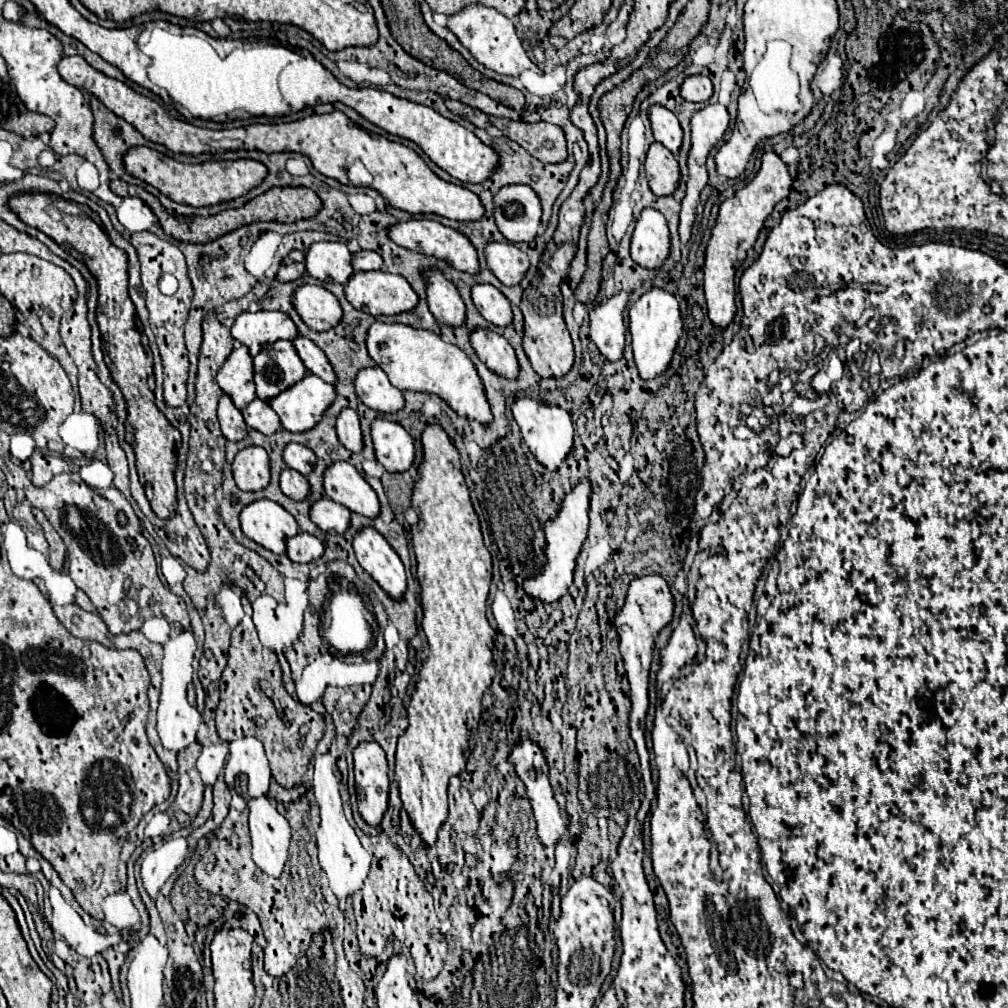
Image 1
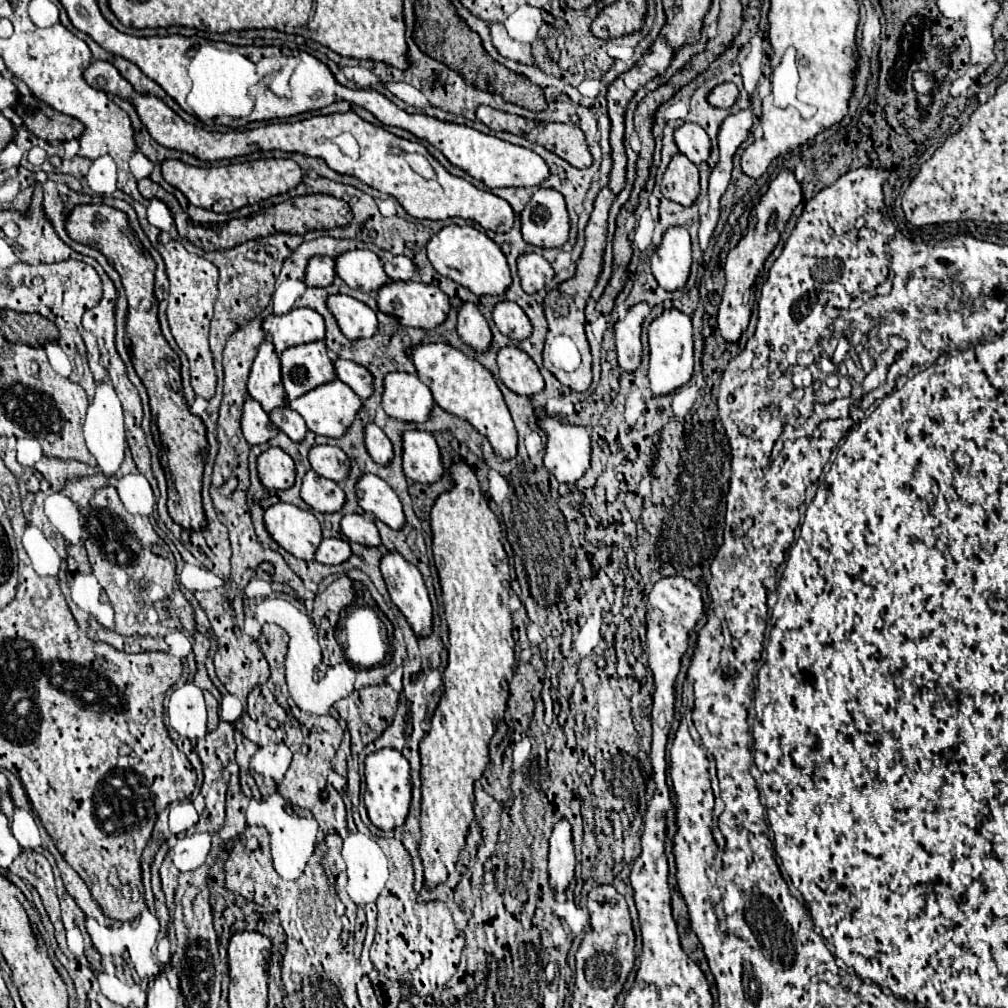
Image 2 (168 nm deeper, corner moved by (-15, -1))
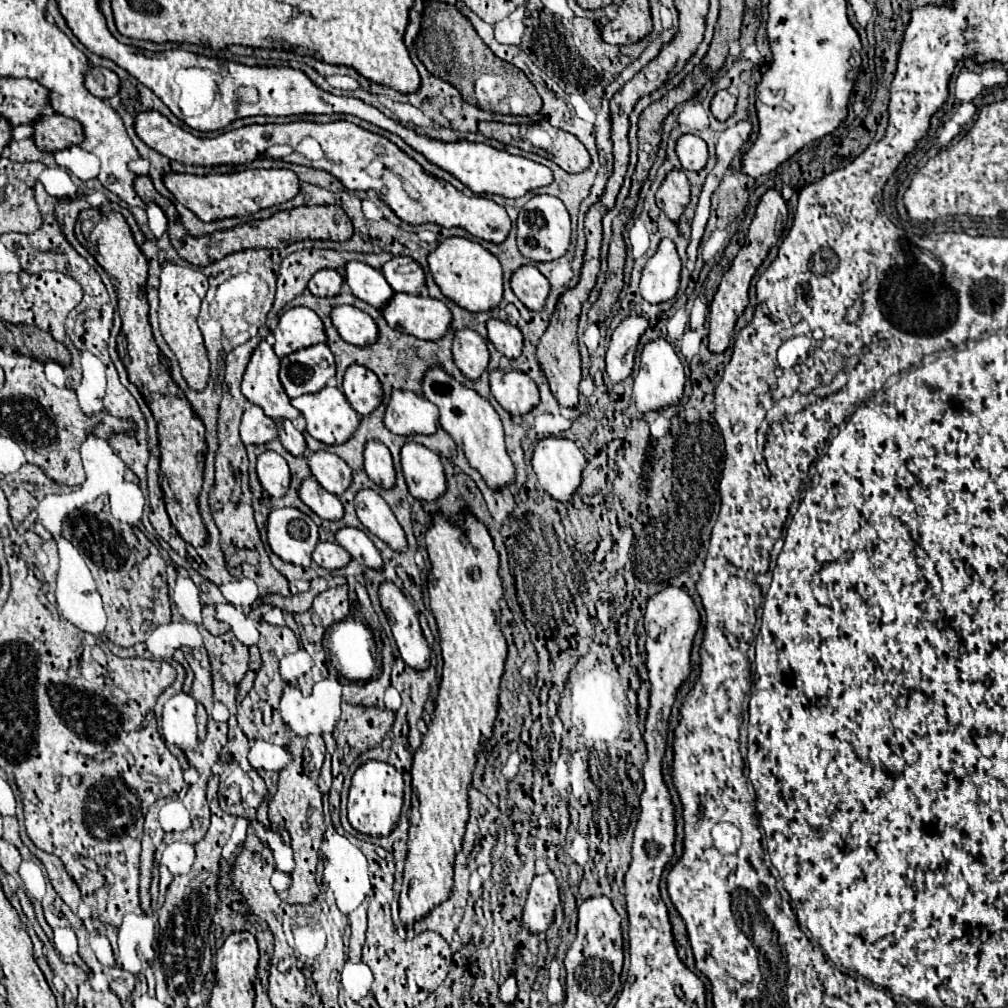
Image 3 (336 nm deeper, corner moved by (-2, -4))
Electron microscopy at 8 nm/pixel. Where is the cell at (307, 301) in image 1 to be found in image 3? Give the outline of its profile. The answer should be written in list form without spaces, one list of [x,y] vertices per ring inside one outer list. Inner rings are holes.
[[[336,306],[332,308],[330,318],[344,342],[356,346],[368,346],[376,342],[378,330],[374,320],[366,312],[354,306]]]

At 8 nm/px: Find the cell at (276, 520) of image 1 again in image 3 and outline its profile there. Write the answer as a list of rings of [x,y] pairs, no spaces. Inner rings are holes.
[[[298,508],[272,510],[266,520],[268,544],[284,562],[310,566],[312,550],[318,544],[318,528]]]

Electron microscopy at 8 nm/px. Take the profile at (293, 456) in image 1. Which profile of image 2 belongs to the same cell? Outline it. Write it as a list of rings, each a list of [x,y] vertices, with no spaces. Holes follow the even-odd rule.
[[[331,445],[313,447],[309,451],[309,461],[315,473],[337,483],[343,483],[343,479],[347,479],[347,471],[351,471],[351,461],[347,459],[347,455],[339,447]]]

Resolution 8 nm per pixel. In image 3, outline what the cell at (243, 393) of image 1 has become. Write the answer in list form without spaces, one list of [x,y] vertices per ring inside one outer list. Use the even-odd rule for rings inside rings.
[[[262,340],[254,350],[244,372],[242,394],[252,404],[260,406],[266,416],[274,420],[294,420],[300,416],[300,412],[294,410],[294,406],[290,406],[290,398],[286,398],[286,392],[278,382],[278,362],[280,360],[276,358],[272,346],[266,340]]]

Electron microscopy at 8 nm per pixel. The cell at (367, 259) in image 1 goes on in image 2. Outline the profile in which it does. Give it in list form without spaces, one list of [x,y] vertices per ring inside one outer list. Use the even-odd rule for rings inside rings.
[[[399,255],[385,261],[385,273],[395,281],[409,281],[417,273],[417,265],[409,257]]]

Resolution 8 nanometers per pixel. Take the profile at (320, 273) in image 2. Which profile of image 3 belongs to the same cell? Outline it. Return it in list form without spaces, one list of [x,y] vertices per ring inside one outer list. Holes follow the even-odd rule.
[[[332,268],[318,270],[308,282],[308,290],[314,296],[336,296],[340,292],[340,286],[342,286],[342,276]]]

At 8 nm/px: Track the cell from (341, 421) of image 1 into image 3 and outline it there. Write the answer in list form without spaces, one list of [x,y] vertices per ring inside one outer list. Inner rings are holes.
[[[368,440],[364,448],[364,468],[366,474],[380,484],[382,488],[394,486],[394,466],[392,466],[392,456],[390,450],[378,442],[378,440]]]

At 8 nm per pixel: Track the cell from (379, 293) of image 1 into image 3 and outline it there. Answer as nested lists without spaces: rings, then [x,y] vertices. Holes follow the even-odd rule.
[[[396,292],[380,312],[390,328],[422,340],[442,338],[452,320],[452,314],[442,300],[406,292]]]

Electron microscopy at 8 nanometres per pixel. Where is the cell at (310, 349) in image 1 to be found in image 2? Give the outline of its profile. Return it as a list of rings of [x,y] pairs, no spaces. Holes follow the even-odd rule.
[[[337,359],[335,361],[335,371],[337,371],[337,377],[347,383],[359,397],[363,399],[369,399],[371,397],[371,371],[367,371],[367,367],[359,365],[359,363],[351,363],[351,361],[345,361],[345,359]]]

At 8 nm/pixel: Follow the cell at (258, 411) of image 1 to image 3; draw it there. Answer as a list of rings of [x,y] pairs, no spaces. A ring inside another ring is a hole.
[[[276,420],[276,426],[278,426],[278,438],[280,438],[282,446],[294,456],[304,456],[306,442],[304,442],[302,432],[298,432],[294,428],[292,420]]]

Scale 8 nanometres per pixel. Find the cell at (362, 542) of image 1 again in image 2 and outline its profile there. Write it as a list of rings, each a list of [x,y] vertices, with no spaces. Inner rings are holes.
[[[391,551],[381,559],[381,573],[391,601],[405,615],[413,633],[417,637],[431,635],[433,609],[419,569],[407,563],[397,551]]]

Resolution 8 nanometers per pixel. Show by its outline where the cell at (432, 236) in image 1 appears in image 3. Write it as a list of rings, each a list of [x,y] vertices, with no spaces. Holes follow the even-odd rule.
[[[450,236],[442,240],[428,254],[428,268],[442,294],[470,312],[492,310],[502,300],[502,266],[492,252],[474,240],[462,236]]]

